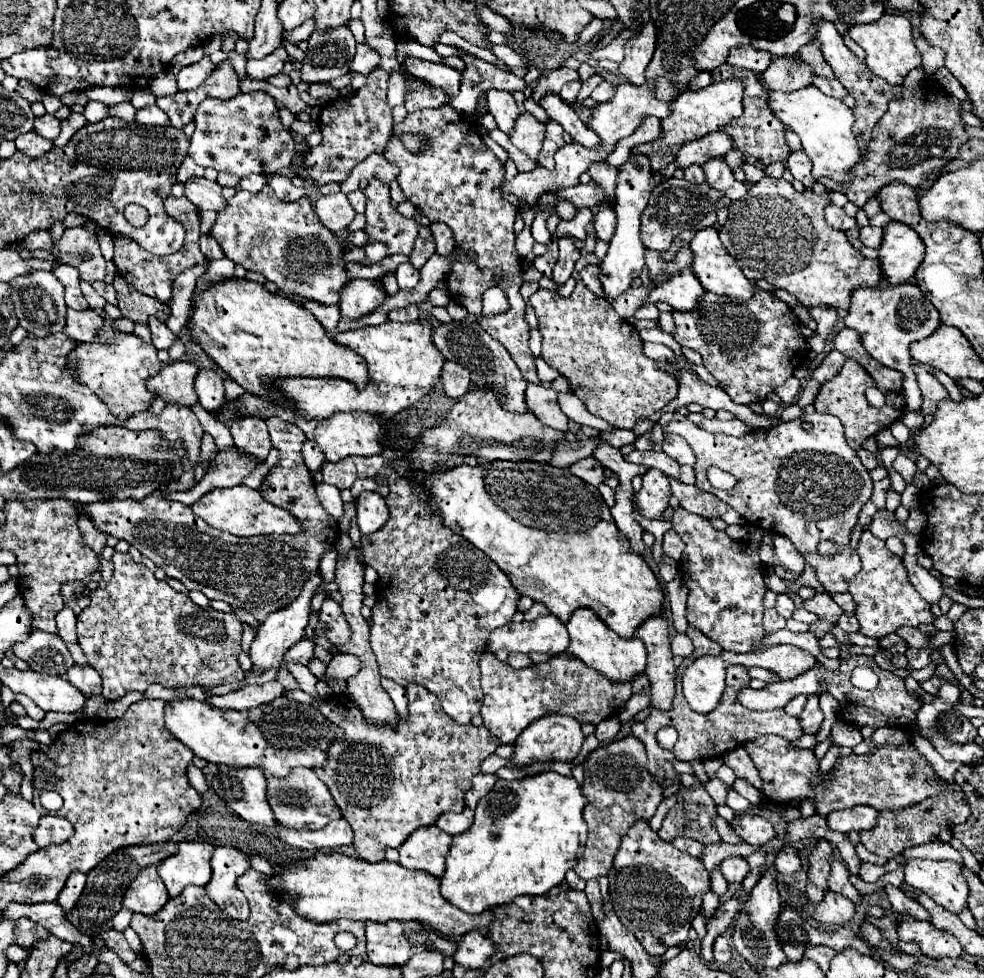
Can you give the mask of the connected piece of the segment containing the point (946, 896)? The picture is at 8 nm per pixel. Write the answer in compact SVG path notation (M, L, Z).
M910 859L904 865L904 881L932 897L938 905L958 915L968 907L968 883L962 875L964 865L956 861Z

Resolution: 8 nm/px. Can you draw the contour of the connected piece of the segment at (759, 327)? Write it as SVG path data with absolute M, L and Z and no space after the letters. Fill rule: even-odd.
M756 289L756 293L758 297L750 299L748 303L736 303L732 299L706 293L698 311L674 311L674 321L676 321L674 339L684 347L696 349L704 359L704 367L718 379L724 391L736 403L742 405L764 401L768 393L784 385L784 381L794 373L798 365L802 365L804 355L808 353L806 339L800 333L800 325L798 325L800 321L792 313L792 309L770 291Z

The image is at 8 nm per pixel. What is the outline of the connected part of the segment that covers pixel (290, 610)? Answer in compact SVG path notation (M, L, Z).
M314 575L306 585L304 591L300 593L300 599L296 599L296 603L292 603L292 607L284 607L280 611L274 611L266 617L266 621L258 627L256 637L252 641L250 647L250 659L252 659L252 671L270 671L270 669L280 669L284 655L290 647L294 647L298 641L302 641L304 637L304 629L308 625L308 617L310 617L310 599L316 595L316 587L322 583L320 575Z

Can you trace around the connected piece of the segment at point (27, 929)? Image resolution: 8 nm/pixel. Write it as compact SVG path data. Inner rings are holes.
M18 919L16 921L16 945L26 945L26 947L32 947L36 945L38 941L44 941L48 939L48 929L44 929L42 925L30 921L30 919Z

